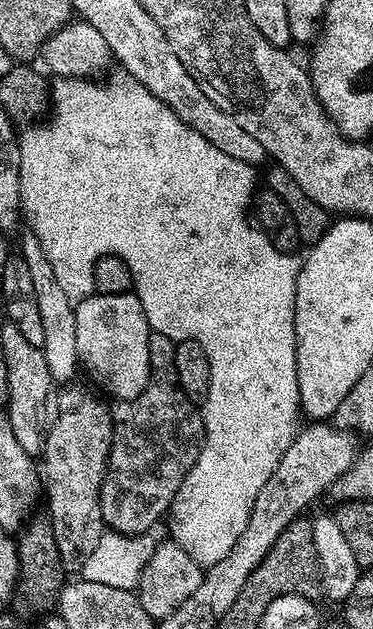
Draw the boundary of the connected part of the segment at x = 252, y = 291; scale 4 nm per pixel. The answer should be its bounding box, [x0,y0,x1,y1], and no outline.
[18,75,302,567]

